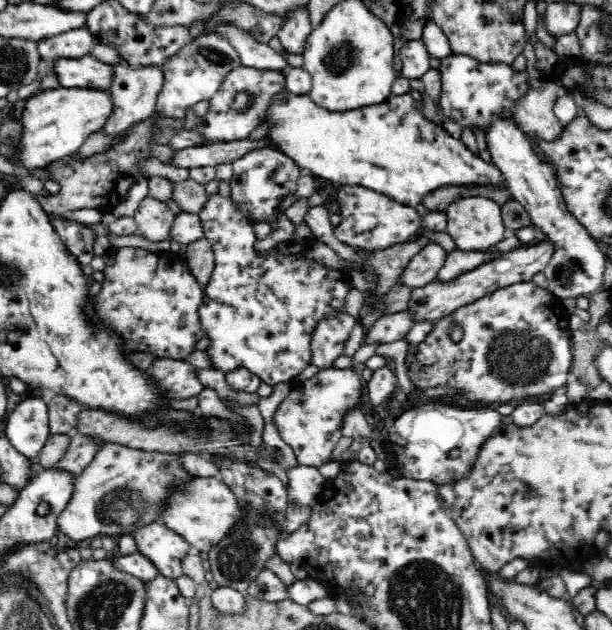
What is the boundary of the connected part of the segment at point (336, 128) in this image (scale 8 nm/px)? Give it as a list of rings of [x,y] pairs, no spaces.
[[[284,89],[270,100],[263,124],[267,128],[265,140],[273,149],[292,159],[294,164],[308,170],[314,178],[324,178],[334,184],[360,185],[386,194],[406,206],[416,206],[421,198],[444,185],[477,185],[494,183],[506,185],[501,172],[488,165],[478,154],[468,149],[464,142],[450,135],[442,125],[426,118],[418,108],[416,92],[391,96],[385,102],[345,112],[330,112],[317,106],[308,94],[293,94]]]

